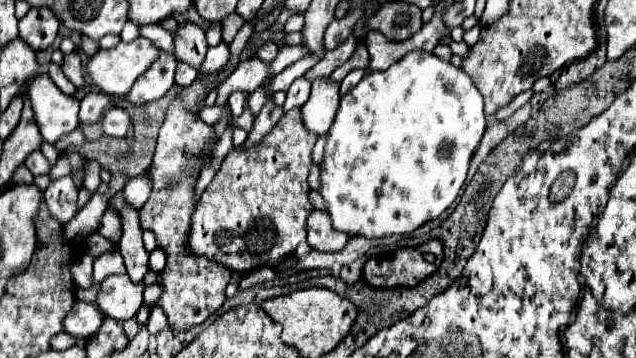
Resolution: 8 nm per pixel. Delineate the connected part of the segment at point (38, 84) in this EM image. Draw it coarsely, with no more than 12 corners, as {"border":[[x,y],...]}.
{"border":[[48,74],[34,76],[22,98],[46,142],[78,126],[80,102]]}

